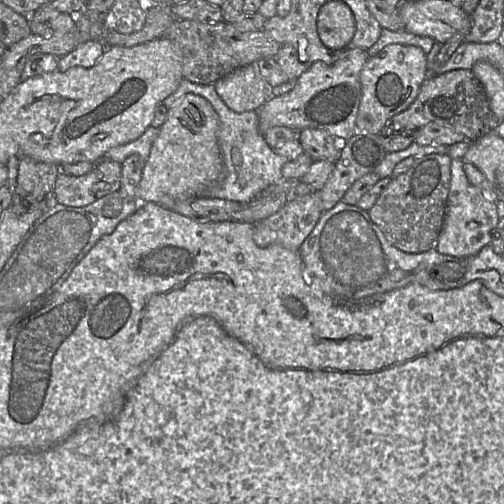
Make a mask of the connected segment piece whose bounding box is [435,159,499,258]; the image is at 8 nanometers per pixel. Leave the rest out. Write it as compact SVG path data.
M452 159L451 179L443 226L438 237L436 250L454 257L476 255L491 243L491 231L497 226L499 217L496 203L489 201L480 188L472 185L464 172L462 159Z

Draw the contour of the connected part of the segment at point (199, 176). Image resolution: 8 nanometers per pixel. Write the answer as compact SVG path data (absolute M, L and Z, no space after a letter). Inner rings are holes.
M188 93L175 102L168 108L166 120L145 160L135 199L164 207L180 200L206 198L205 192L223 173L218 129L218 115L205 98Z

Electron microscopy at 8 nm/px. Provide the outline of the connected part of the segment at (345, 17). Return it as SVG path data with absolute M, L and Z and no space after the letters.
M341 1L324 4L318 12L316 26L319 39L332 50L347 47L355 34L353 14Z

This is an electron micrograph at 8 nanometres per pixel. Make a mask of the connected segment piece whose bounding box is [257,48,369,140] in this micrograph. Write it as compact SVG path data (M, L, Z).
M361 48L345 49L342 55L333 64L326 64L321 61L314 62L310 67L293 81L293 88L290 92L279 96L270 97L265 104L257 111L259 131L267 131L275 126L287 127L294 131L311 128L325 131L335 139L349 139L356 132L356 118L361 99L360 74L369 59L367 50Z

